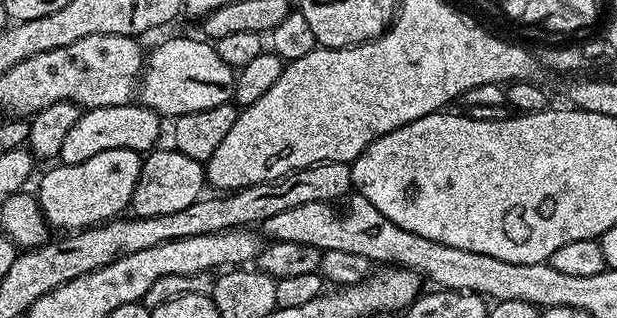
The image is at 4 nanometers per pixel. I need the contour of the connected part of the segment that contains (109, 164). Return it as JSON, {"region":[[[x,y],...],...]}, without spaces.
{"region":[[[108,149],[108,153],[96,153],[96,157],[80,161],[80,165],[54,165],[58,167],[39,181],[36,190],[47,224],[51,228],[63,227],[66,233],[77,233],[121,216],[130,206],[142,160],[143,156],[132,149]]]}

